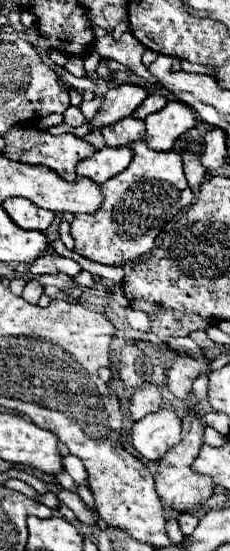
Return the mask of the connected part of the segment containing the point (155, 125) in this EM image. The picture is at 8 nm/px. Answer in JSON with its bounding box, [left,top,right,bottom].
[145,102,195,152]

